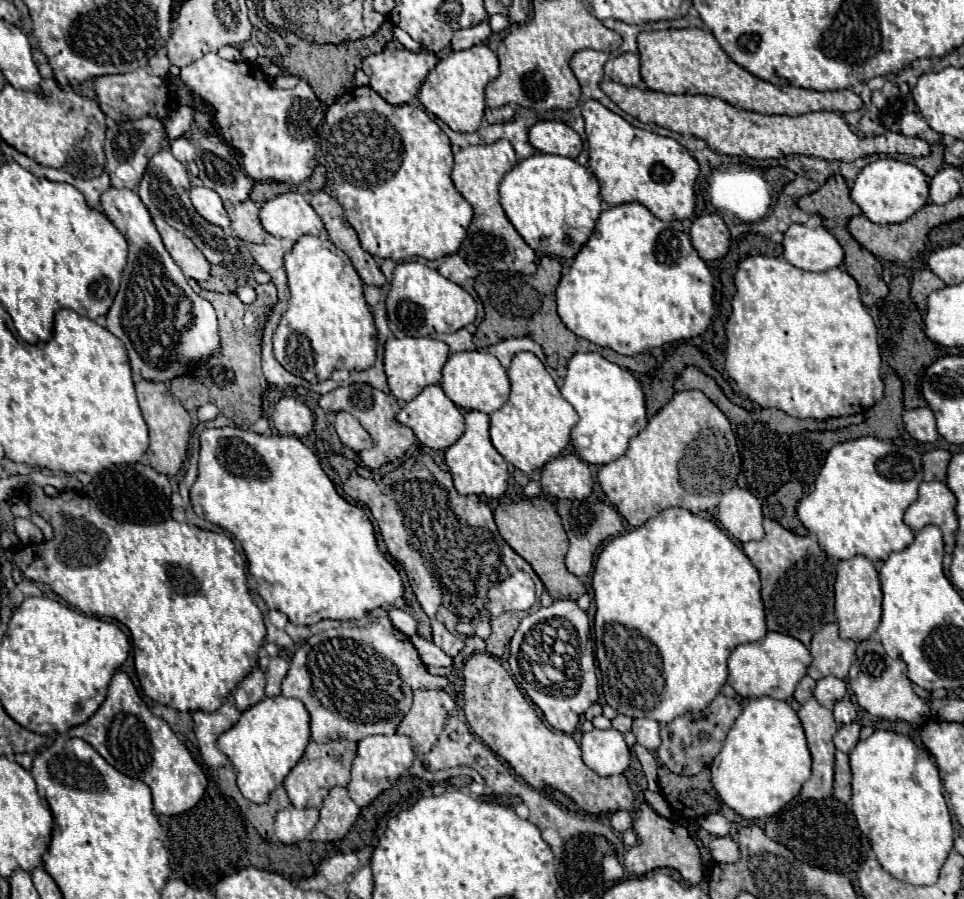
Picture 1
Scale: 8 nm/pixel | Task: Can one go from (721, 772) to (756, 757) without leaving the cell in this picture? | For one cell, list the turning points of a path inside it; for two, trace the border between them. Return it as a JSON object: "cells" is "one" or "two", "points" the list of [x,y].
{"cells":"one","points":[[741,772]]}

